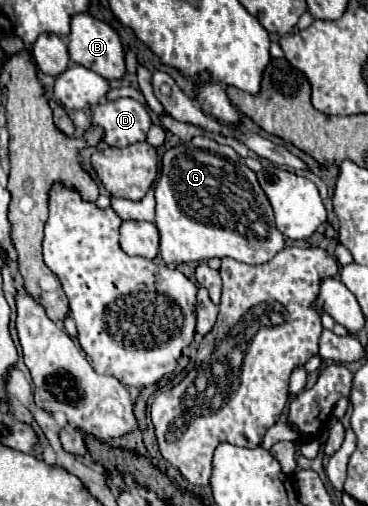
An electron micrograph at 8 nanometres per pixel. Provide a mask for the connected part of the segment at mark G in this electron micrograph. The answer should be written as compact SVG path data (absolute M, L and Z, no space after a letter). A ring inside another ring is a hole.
M197 136L191 142L173 146L165 152L161 178L155 182L155 200L155 226L161 234L159 256L167 264L203 262L215 256L231 256L245 264L265 264L285 246L285 238L275 228L271 204L261 190L255 172L245 166L243 158L231 146L217 144L211 138Z

